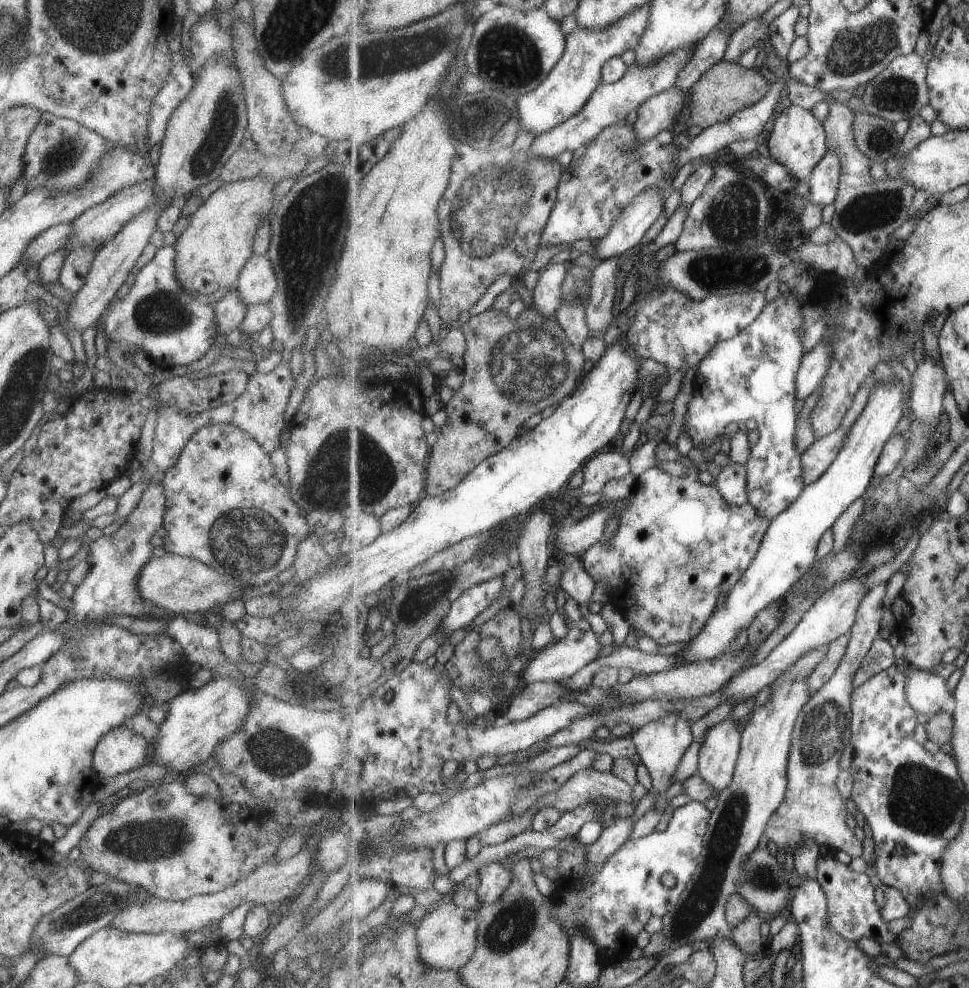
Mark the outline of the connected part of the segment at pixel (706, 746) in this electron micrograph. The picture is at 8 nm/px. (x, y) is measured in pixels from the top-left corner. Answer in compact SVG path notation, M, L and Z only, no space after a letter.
M727 716L723 722L719 722L712 729L709 729L707 740L701 746L698 774L713 786L717 795L721 794L733 782L733 776L735 776L742 743L742 733L738 732L737 724L739 721L734 721L731 716Z

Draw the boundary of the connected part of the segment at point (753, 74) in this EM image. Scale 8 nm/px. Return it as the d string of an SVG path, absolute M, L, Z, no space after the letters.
M721 60L712 66L701 76L701 80L692 86L689 104L692 122L704 131L761 102L769 94L771 83L761 75L758 66L759 64L755 64L752 68L744 68L738 62L729 62L729 60Z

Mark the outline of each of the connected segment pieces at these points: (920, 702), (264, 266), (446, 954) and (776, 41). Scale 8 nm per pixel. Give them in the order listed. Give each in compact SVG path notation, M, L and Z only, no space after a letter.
M909 666L907 678L907 700L911 706L928 716L935 715L943 710L943 704L951 695L947 688L947 680L933 671L919 670Z
M252 254L239 272L235 290L245 306L253 306L269 300L275 292L275 286L277 282L269 258Z
M451 900L431 909L430 913L421 920L417 928L419 940L419 956L429 968L445 970L461 970L465 968L477 952L479 944L478 912L473 909L457 906Z
M790 5L770 23L771 45L781 60L788 60L789 48L797 40L796 24L799 18L799 6Z

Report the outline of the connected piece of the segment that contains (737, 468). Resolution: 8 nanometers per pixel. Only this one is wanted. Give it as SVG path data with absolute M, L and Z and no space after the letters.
M729 464L720 472L716 484L729 504L749 503L749 476L745 464Z

